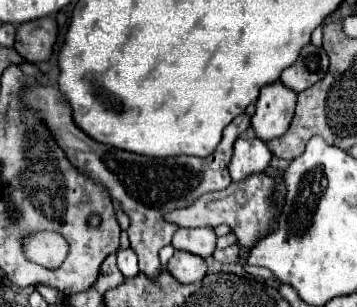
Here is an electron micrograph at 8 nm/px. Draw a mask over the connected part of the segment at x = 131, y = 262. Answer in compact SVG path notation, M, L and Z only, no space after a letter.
M120 250L118 252L118 268L126 278L132 278L138 274L138 258L132 254L132 250Z

